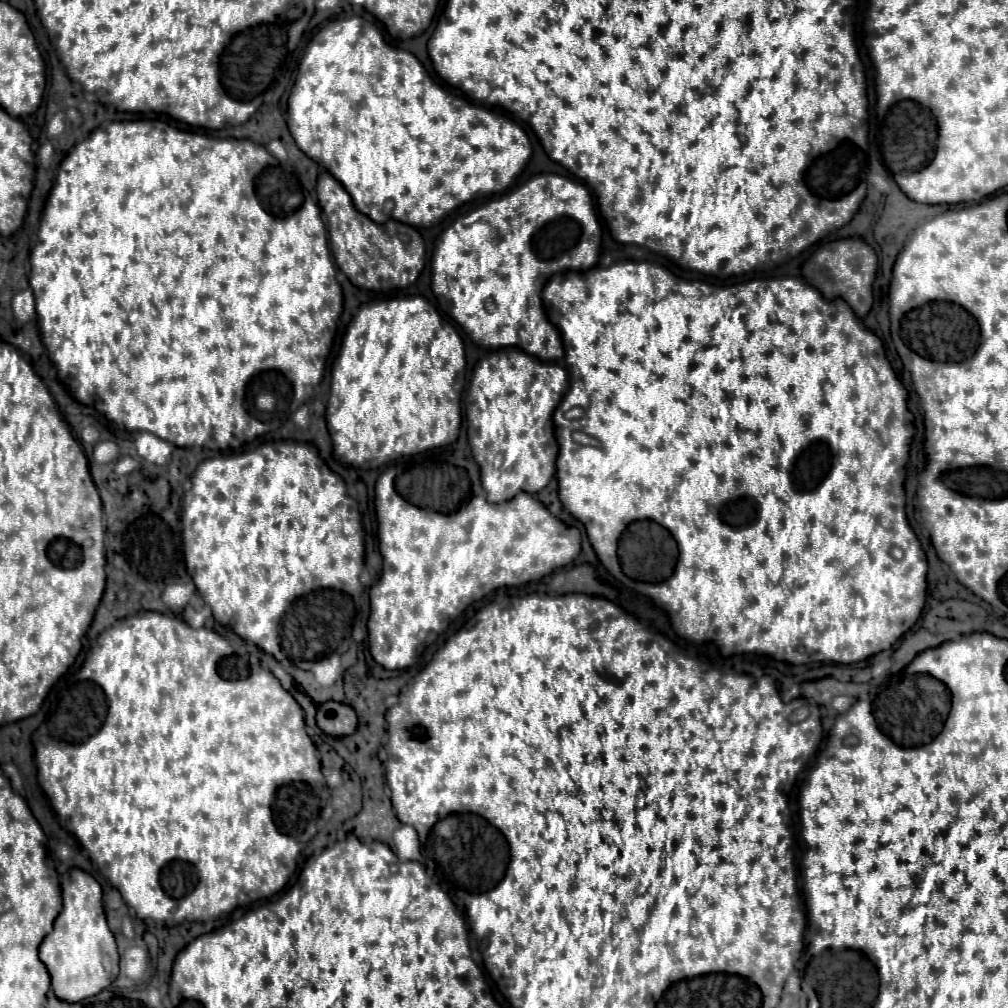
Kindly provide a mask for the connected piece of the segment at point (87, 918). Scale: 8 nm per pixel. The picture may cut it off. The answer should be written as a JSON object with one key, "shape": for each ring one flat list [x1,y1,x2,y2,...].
{"shape":[[69,869,61,877,63,889,63,909,55,919,53,931,43,939,39,947,39,957,51,975,53,993,69,1003,81,1001,85,997,97,995,107,989,119,973,119,953,113,933,107,927,107,917,103,909,103,889,83,869]]}

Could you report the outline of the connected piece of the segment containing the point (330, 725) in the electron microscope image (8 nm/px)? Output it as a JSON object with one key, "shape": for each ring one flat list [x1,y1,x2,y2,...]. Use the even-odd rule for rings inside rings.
{"shape":[[327,701,317,707,317,725,327,735,351,735,357,729,357,715,353,707,339,703,339,701]]}

